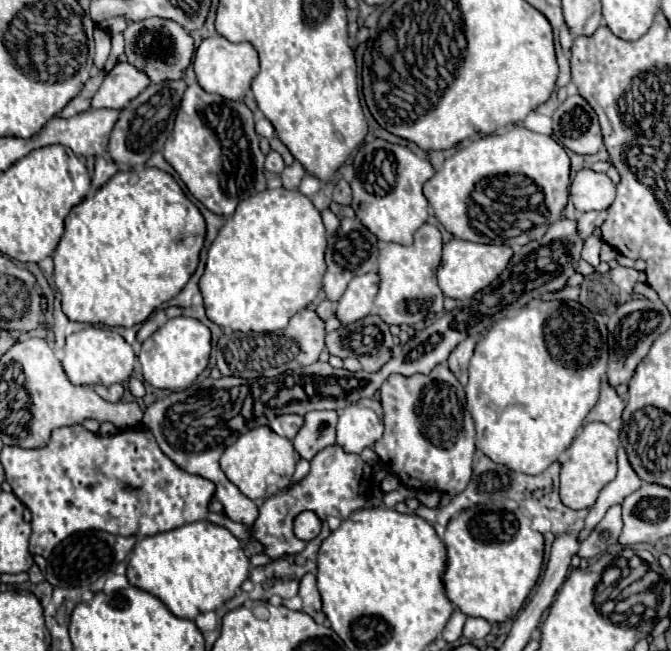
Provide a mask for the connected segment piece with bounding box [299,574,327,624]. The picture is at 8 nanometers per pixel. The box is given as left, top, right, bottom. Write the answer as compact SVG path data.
M305 574L299 586L299 596L303 600L303 612L309 614L317 624L327 624L327 616L321 610L321 596L313 574Z

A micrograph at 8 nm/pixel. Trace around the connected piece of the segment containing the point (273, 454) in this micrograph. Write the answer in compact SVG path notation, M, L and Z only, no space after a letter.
M259 426L255 430L245 432L243 436L239 436L239 440L223 452L221 470L247 498L265 500L269 474L279 474L279 476L287 476L287 478L293 476L293 472L295 472L295 450L293 450L291 440L275 434L267 426Z

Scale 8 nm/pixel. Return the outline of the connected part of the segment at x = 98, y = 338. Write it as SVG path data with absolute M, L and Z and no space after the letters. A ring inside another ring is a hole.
M87 326L85 330L79 330L67 338L65 344L65 356L63 356L63 370L69 376L73 384L117 384L129 380L135 366L135 352L133 348L119 336L117 332L109 328L99 326Z

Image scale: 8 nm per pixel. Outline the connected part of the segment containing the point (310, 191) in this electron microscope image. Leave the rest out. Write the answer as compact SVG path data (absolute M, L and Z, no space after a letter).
M307 174L305 176L305 182L301 180L301 186L299 186L299 190L305 194L305 196L313 196L313 194L317 194L319 190L321 190L321 180L319 178L315 178L315 176L311 176L311 174Z

